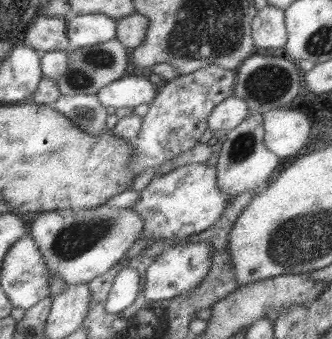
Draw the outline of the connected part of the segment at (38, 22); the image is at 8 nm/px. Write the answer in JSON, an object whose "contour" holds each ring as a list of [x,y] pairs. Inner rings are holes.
{"contour":[[[37,16],[37,19],[29,26],[21,43],[28,45],[33,50],[45,53],[53,50],[69,50],[65,26],[68,18],[49,16]]]}

